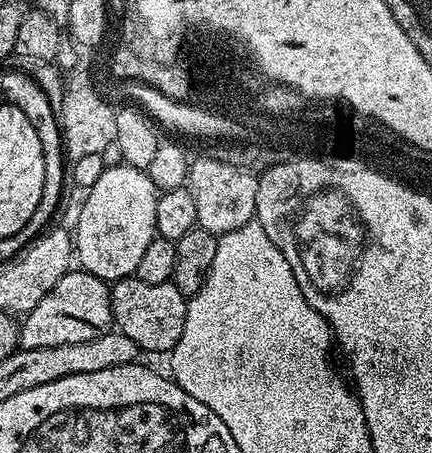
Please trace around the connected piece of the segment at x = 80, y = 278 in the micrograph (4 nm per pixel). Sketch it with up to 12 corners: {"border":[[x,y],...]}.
{"border":[[71,268],[21,318],[24,349],[114,325],[110,285]]}

